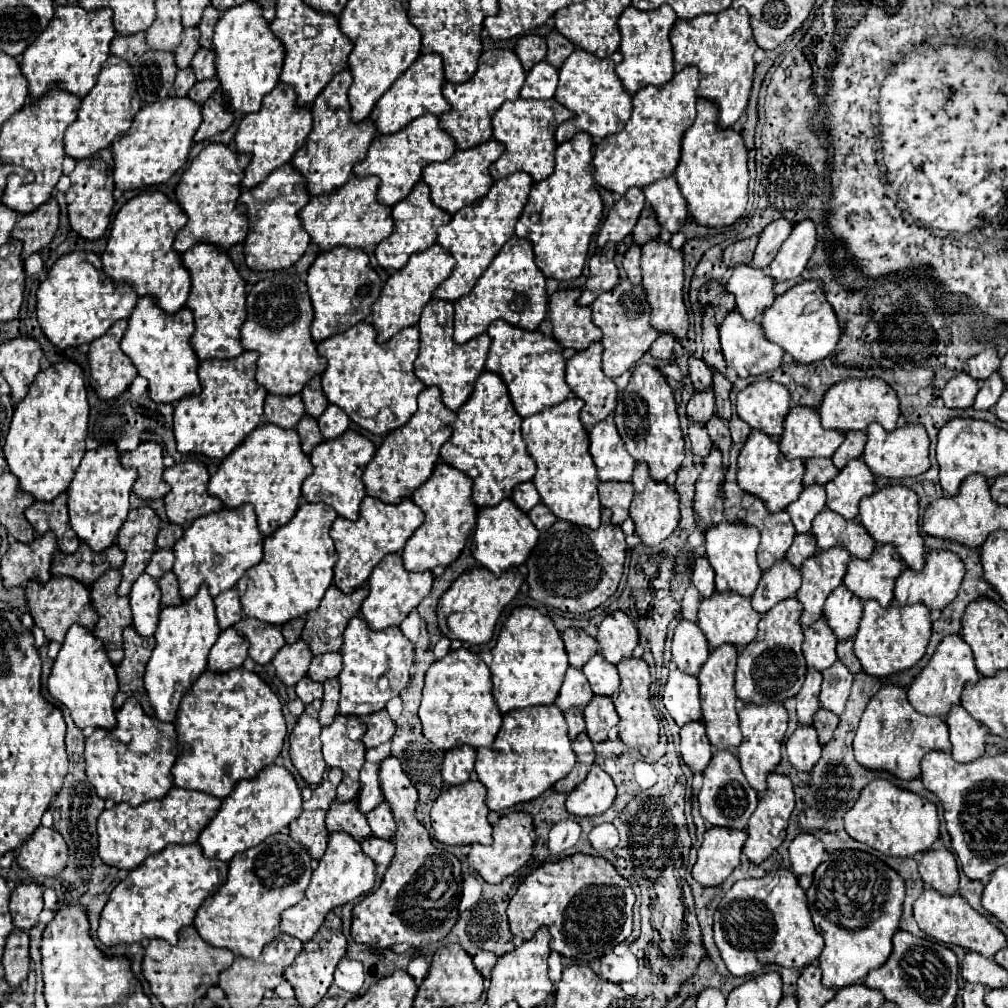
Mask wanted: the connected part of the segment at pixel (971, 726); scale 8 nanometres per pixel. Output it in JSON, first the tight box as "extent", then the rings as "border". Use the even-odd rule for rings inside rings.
{"extent":[945,705,987,761],"border":[[[953,705],[945,717],[951,735],[951,755],[957,761],[973,761],[985,753],[987,729],[975,721],[963,705]]]}

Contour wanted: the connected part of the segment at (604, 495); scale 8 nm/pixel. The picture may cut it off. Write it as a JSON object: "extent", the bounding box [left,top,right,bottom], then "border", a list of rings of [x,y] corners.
{"extent":[599,481,633,525],"border":[[[617,481],[599,483],[599,497],[601,497],[601,505],[613,511],[611,523],[621,525],[629,517],[629,505],[633,499],[633,485],[629,481],[627,483],[617,483]]]}

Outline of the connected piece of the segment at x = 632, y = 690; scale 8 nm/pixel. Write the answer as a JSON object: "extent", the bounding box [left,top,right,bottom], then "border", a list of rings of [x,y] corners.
{"extent":[615,657,659,749],"border":[[[629,657],[621,659],[617,663],[621,685],[619,685],[619,697],[615,699],[615,709],[619,713],[619,737],[629,749],[639,749],[647,747],[651,749],[659,741],[659,723],[653,715],[651,701],[649,701],[649,665],[645,663],[643,657]]]}

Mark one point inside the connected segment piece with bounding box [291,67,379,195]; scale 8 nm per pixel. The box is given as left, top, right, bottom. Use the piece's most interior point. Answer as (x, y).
(336, 142)

